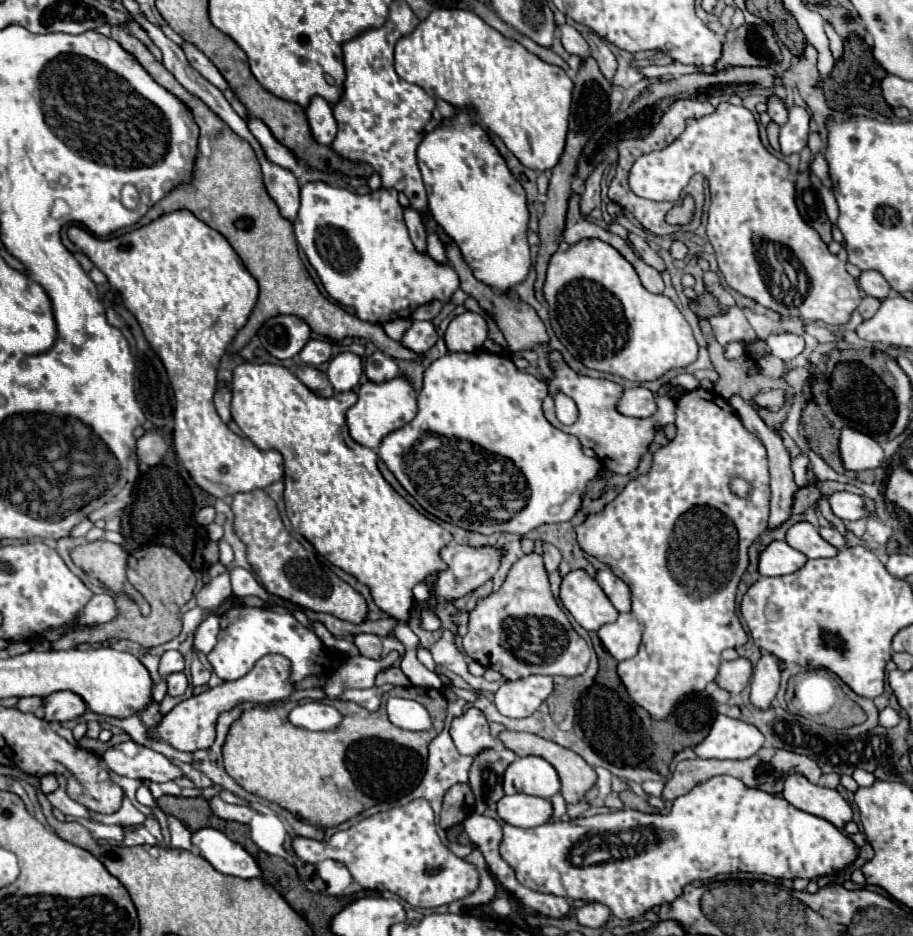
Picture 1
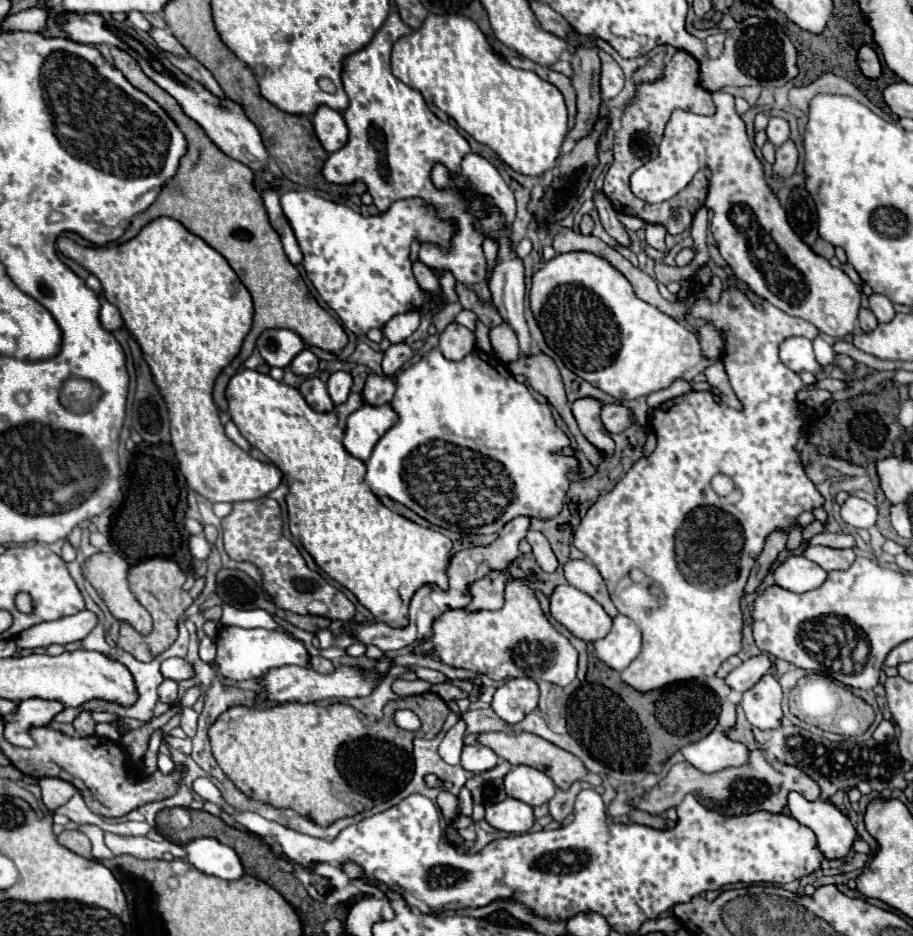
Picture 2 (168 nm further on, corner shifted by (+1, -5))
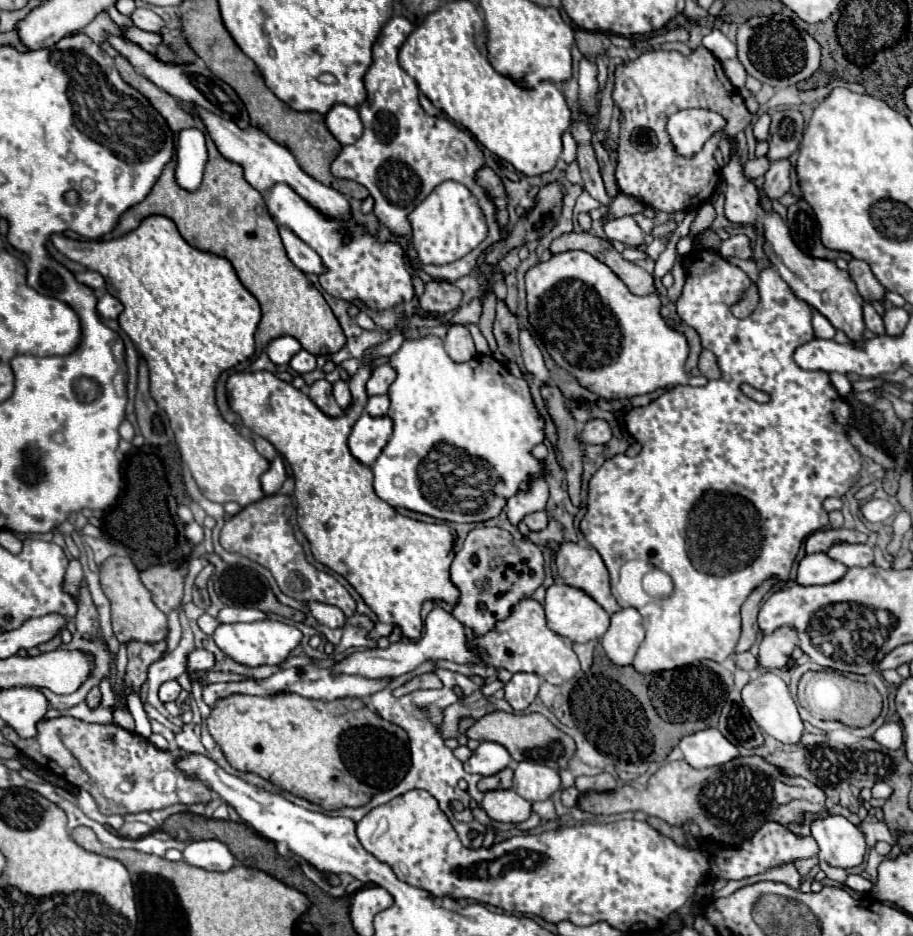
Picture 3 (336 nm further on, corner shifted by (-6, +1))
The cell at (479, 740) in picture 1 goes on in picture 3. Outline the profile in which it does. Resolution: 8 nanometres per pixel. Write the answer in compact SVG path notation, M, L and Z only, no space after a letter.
M481 742L479 748L471 754L471 758L465 762L465 770L471 774L491 776L511 764L509 752L495 742Z

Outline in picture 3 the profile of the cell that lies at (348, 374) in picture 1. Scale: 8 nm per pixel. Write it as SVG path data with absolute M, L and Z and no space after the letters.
M339 380L333 384L333 396L337 400L337 404L345 410L351 404L351 392L349 392L349 384L345 380Z

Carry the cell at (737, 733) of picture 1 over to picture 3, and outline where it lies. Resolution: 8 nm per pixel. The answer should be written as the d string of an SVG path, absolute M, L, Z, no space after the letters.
M709 728L709 730L695 732L691 736L685 736L679 742L679 748L683 750L685 760L693 768L721 766L739 756L737 746L731 744L717 728Z

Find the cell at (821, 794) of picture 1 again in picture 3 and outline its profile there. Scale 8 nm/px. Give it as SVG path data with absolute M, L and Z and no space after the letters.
M841 814L819 816L811 822L811 836L819 844L819 858L831 866L853 868L863 862L863 832Z

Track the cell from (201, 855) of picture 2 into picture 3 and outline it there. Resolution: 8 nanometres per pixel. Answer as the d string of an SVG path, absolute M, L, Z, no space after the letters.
M193 840L183 850L183 856L191 866L197 866L203 870L227 872L235 866L235 856L219 840Z

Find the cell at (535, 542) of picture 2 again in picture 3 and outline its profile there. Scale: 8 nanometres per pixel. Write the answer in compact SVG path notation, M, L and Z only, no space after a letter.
M533 512L531 516L525 516L525 524L533 530L533 532L539 532L539 530L545 530L547 528L547 514L545 512Z

